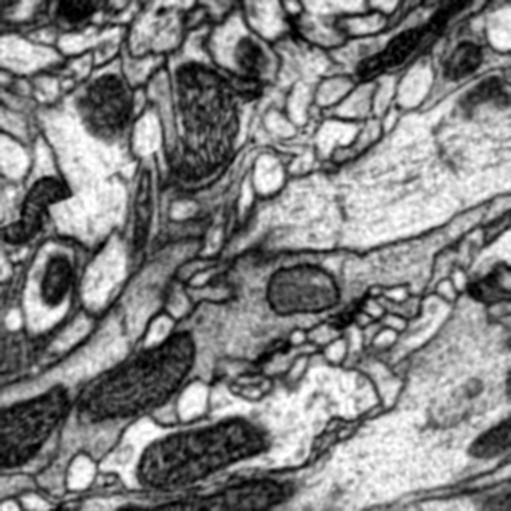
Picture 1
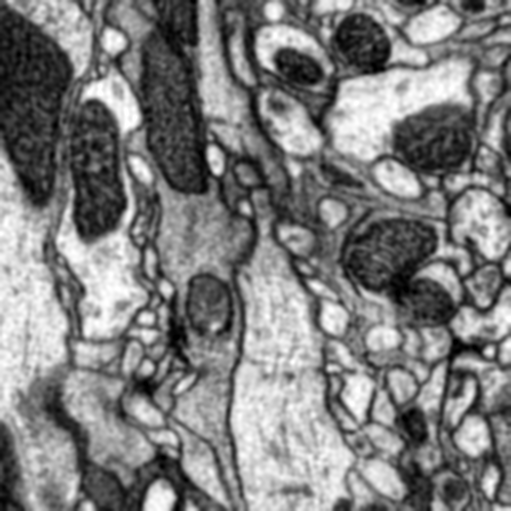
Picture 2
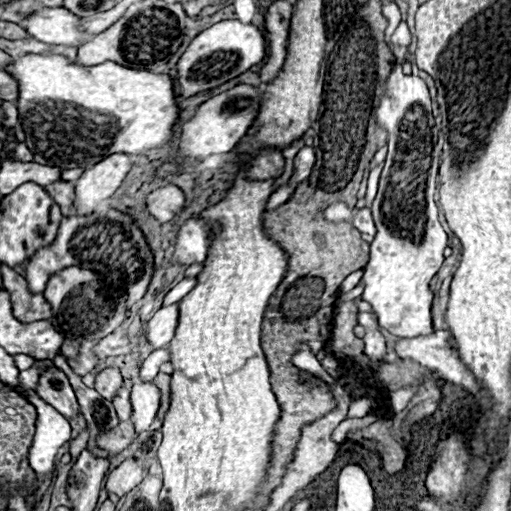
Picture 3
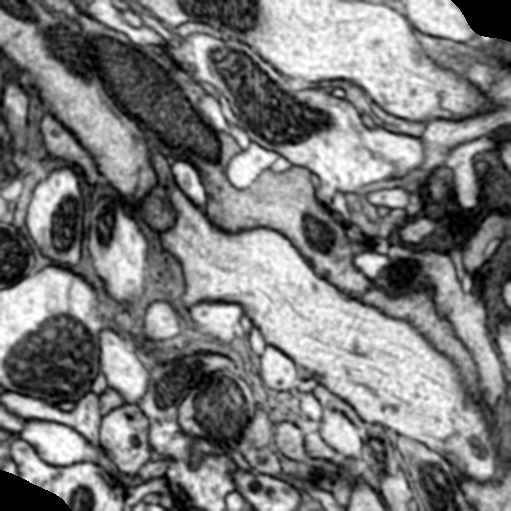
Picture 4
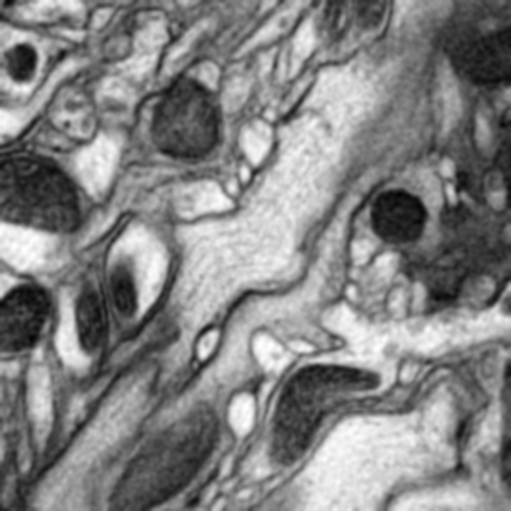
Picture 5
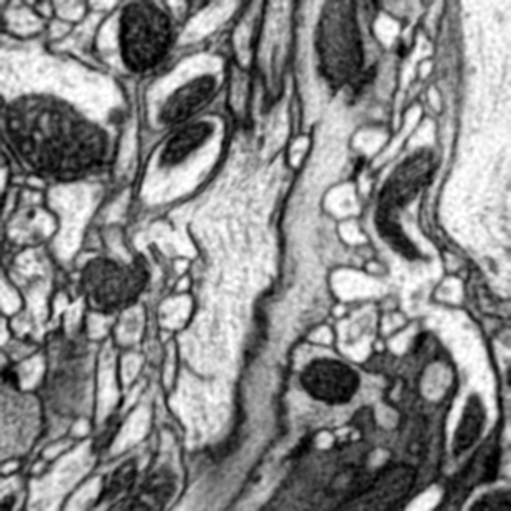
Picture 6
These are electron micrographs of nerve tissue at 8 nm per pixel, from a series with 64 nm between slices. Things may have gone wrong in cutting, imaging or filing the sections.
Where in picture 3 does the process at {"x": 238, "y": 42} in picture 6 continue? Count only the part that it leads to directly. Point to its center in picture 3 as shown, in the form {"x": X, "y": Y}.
{"x": 278, "y": 26}

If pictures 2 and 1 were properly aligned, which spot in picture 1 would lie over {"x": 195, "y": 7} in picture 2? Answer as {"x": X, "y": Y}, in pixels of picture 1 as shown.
{"x": 27, "y": 400}

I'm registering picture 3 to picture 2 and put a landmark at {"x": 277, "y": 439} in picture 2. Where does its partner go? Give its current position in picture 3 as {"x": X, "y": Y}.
{"x": 227, "y": 435}

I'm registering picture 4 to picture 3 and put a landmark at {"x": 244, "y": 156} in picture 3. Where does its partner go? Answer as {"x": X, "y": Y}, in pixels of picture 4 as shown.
{"x": 154, "y": 223}

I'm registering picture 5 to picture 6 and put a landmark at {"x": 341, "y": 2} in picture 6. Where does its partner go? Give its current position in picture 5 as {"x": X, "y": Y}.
{"x": 124, "y": 506}

